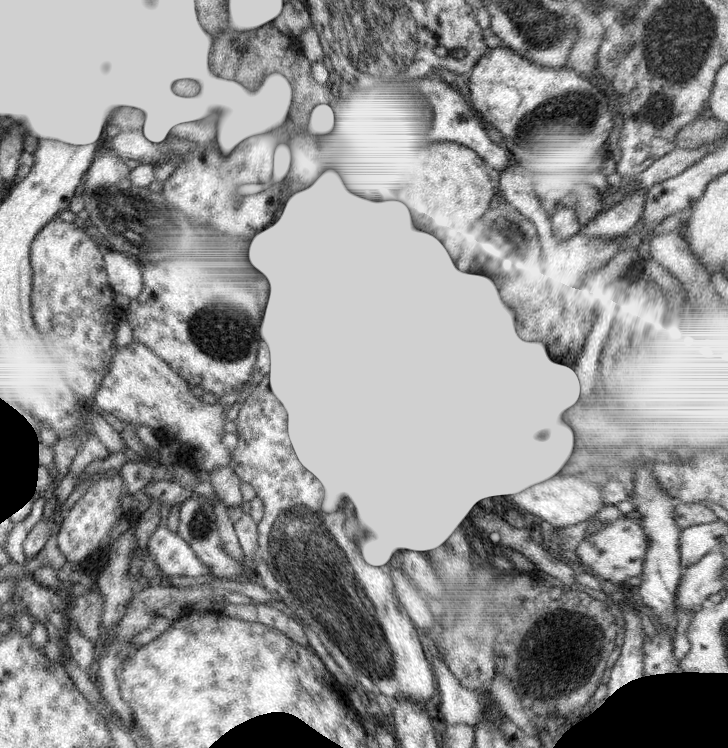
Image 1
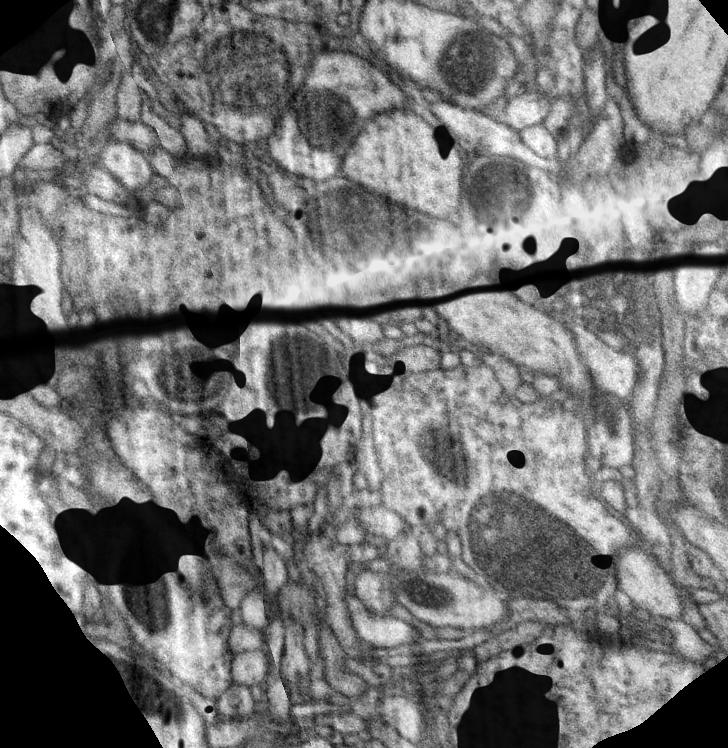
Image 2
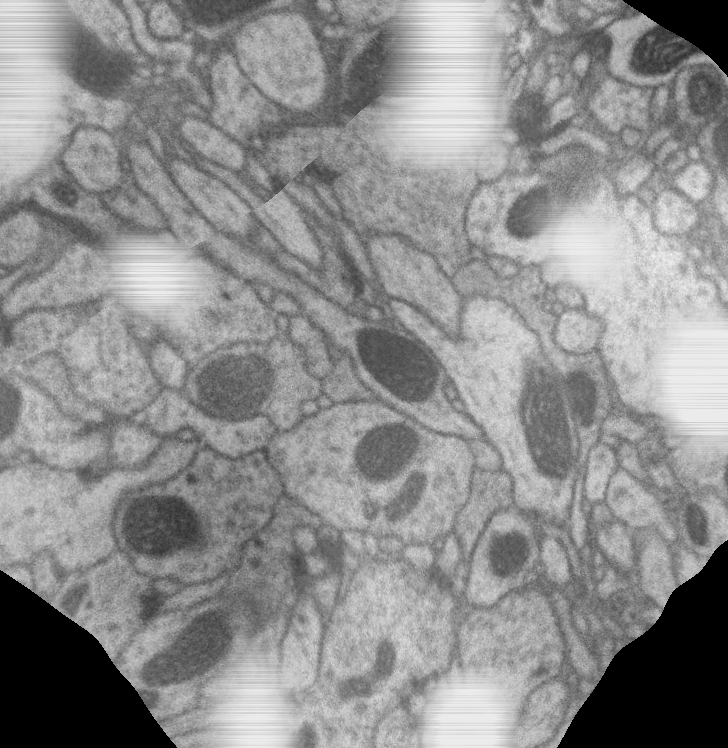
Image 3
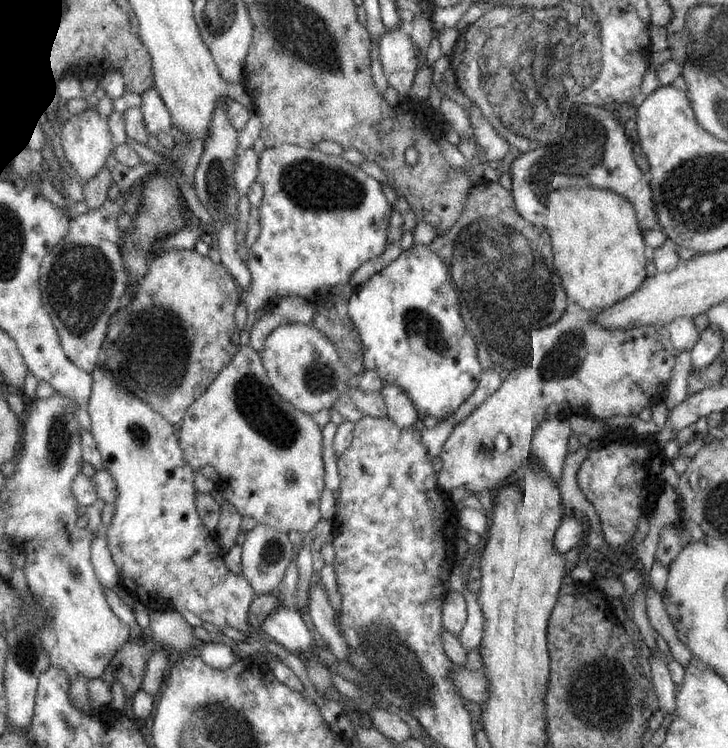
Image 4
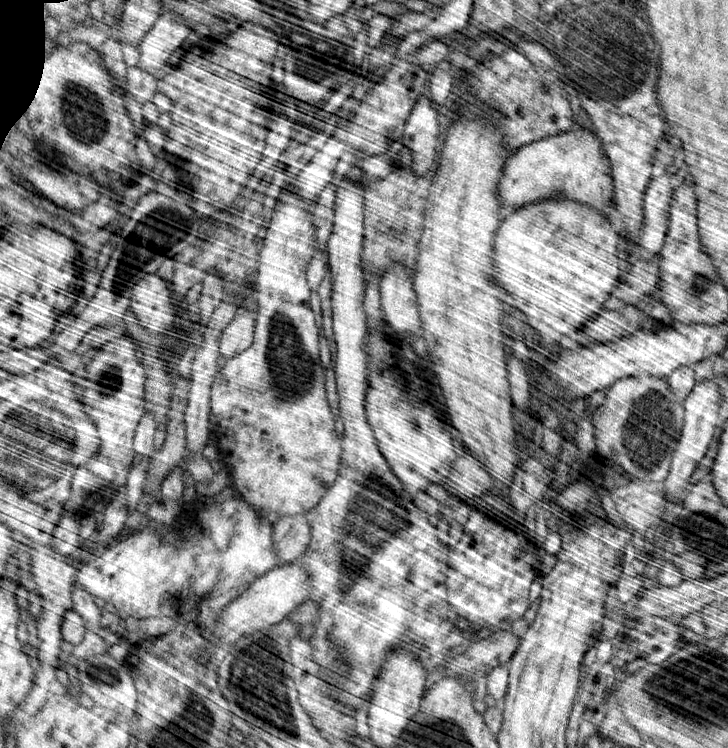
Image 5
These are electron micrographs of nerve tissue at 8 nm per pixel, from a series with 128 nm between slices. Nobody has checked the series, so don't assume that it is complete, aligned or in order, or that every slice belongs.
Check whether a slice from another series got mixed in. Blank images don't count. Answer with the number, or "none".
3

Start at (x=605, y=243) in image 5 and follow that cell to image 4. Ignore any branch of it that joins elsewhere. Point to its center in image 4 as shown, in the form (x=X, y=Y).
(x=596, y=239)

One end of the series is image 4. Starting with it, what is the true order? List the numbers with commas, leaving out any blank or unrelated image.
4, 1, 2, 5

